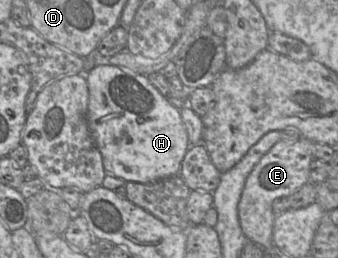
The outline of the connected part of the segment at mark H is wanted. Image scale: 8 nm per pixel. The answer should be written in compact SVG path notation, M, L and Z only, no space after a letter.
M98 64L84 74L88 83L88 125L94 142L101 152L106 173L126 182L152 183L177 176L190 148L188 132L180 110L172 105L143 74L118 66Z

